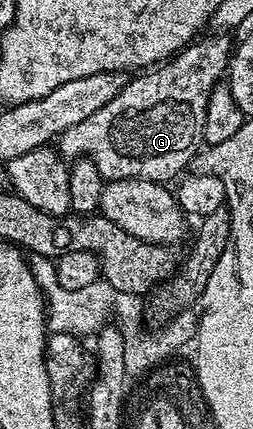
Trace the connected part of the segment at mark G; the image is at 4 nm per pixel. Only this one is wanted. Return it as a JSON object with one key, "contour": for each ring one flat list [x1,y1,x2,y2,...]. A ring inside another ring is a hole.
{"contour":[[204,36,186,49,179,50,174,57,162,62,158,67,132,76,127,86,116,97,109,99,109,103,105,103,105,107,101,107,97,115,89,115,85,123,69,127,69,131,57,138,59,152,67,159,87,157,97,167,97,171,101,171,104,182,140,177,167,183,170,182,170,177,178,178,188,168,187,161,189,165,200,148,209,95,216,85,224,80,233,56,233,41,227,38,230,36,211,36,215,37]]}

